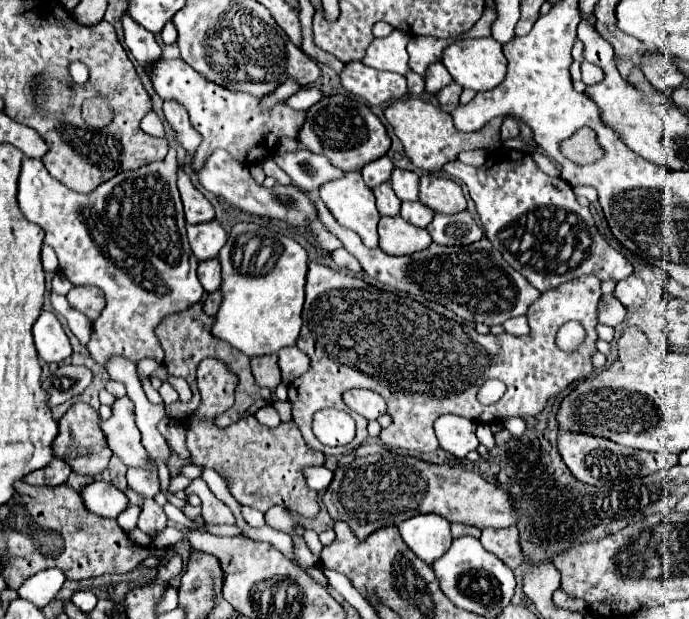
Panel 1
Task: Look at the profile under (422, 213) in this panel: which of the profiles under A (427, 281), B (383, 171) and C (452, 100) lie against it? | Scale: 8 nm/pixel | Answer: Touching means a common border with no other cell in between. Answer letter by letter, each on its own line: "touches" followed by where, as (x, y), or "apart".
A: apart
B: apart
C: apart

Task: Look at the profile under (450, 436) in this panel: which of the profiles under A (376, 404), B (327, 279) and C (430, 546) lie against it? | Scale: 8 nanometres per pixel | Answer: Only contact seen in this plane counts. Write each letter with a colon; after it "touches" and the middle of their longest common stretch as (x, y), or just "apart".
A: apart
B: touches (449, 413)
C: apart

